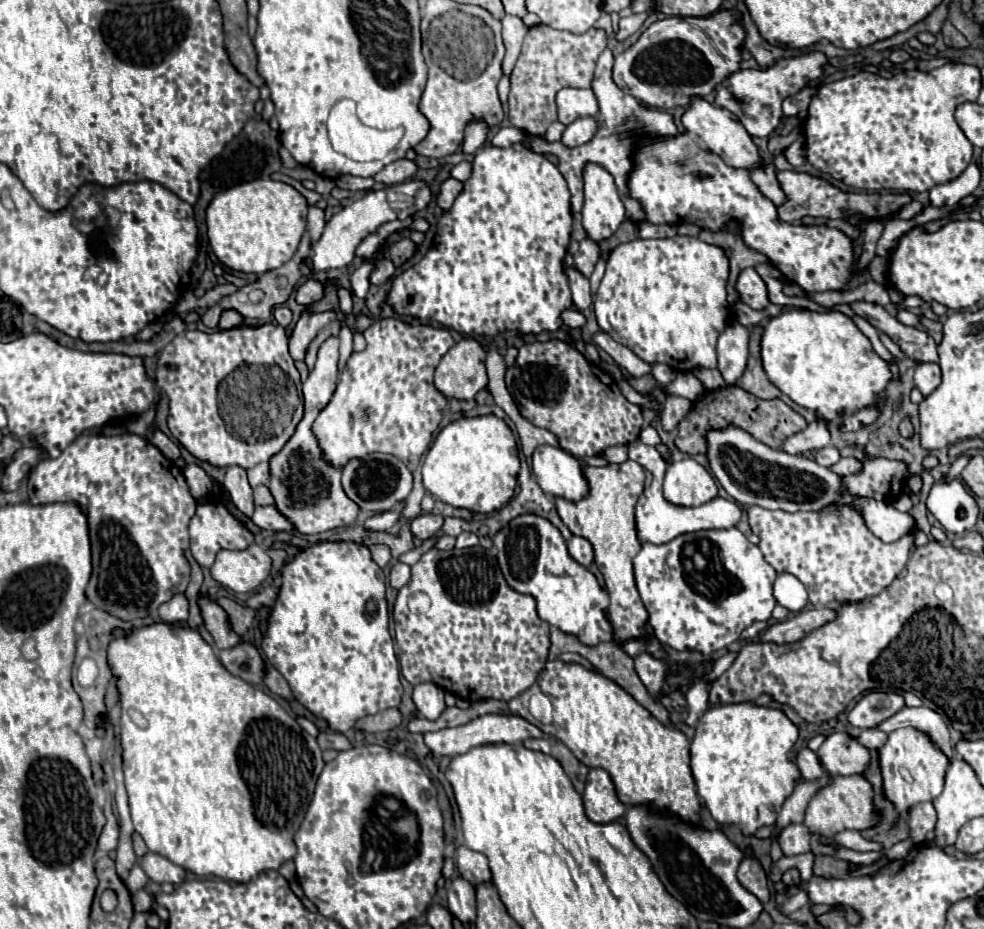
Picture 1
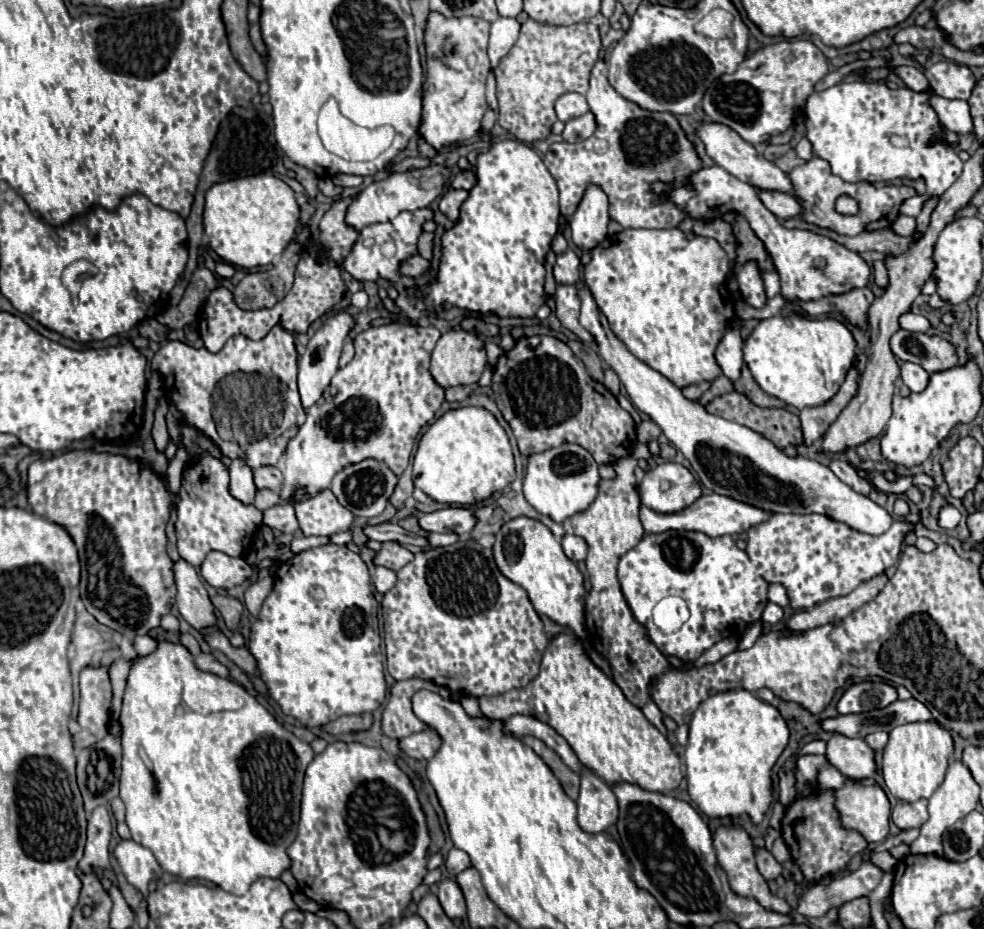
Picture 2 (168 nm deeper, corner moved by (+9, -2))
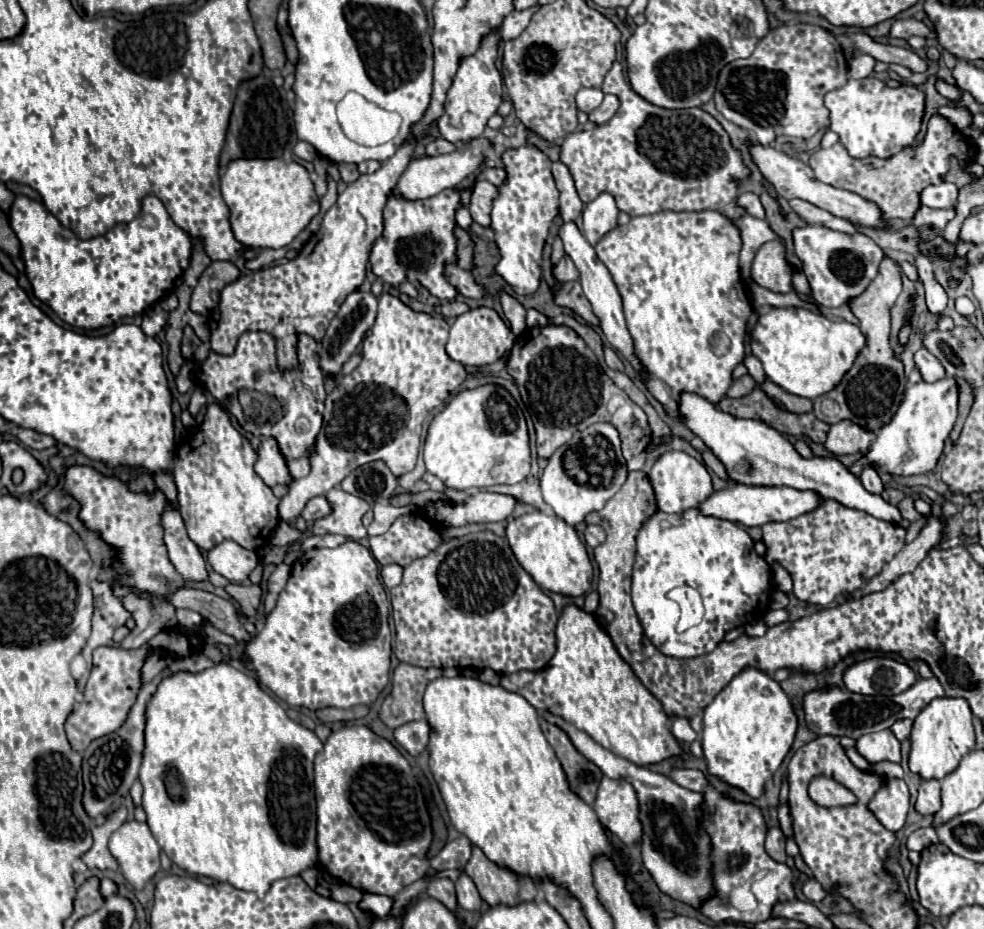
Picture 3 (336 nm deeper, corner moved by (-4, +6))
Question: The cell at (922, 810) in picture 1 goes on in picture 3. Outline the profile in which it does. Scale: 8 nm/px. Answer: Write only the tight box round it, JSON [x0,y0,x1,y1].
[915,780,941,816]

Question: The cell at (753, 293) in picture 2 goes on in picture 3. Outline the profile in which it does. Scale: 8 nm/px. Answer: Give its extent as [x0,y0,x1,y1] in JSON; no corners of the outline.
[751,240,791,294]

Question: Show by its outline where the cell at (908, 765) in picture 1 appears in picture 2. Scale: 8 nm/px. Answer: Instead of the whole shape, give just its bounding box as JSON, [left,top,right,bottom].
[882,720,954,802]

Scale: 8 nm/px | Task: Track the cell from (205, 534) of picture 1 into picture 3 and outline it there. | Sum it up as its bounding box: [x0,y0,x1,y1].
[171,404,279,552]

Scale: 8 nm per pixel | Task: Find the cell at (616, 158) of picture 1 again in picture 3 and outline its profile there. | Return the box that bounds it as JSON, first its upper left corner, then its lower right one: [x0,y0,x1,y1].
[559,62,749,218]

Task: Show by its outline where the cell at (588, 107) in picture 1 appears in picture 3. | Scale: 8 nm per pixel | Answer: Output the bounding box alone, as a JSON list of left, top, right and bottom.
[575,88,603,114]

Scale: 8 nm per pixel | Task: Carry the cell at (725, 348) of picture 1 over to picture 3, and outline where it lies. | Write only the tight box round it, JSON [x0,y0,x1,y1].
[743,356,765,384]

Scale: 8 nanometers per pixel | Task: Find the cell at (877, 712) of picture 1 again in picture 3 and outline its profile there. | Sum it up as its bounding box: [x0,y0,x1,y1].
[843,658,915,696]

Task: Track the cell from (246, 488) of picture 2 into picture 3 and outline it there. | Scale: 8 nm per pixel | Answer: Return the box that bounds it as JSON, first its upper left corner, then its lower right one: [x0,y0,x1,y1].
[255,438,291,488]

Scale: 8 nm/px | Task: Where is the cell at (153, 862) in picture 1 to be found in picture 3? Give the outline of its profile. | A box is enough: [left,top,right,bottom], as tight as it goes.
[109,820,161,890]

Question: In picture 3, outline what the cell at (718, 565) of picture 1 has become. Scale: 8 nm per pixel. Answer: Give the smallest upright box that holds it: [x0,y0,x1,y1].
[631,508,773,658]

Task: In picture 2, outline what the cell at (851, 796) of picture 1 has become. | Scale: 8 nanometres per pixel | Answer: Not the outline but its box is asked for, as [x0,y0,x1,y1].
[836,782,890,842]

